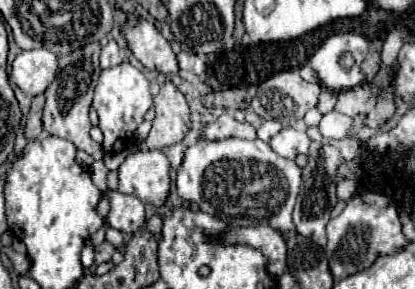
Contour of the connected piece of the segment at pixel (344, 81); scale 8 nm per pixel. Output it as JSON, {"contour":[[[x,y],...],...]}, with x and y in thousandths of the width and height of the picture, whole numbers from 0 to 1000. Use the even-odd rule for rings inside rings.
{"contour":[[[802,118],[745,215],[778,298],[802,318],[827,318],[884,284],[870,249],[870,215],[887,176],[889,138],[872,118]]]}

